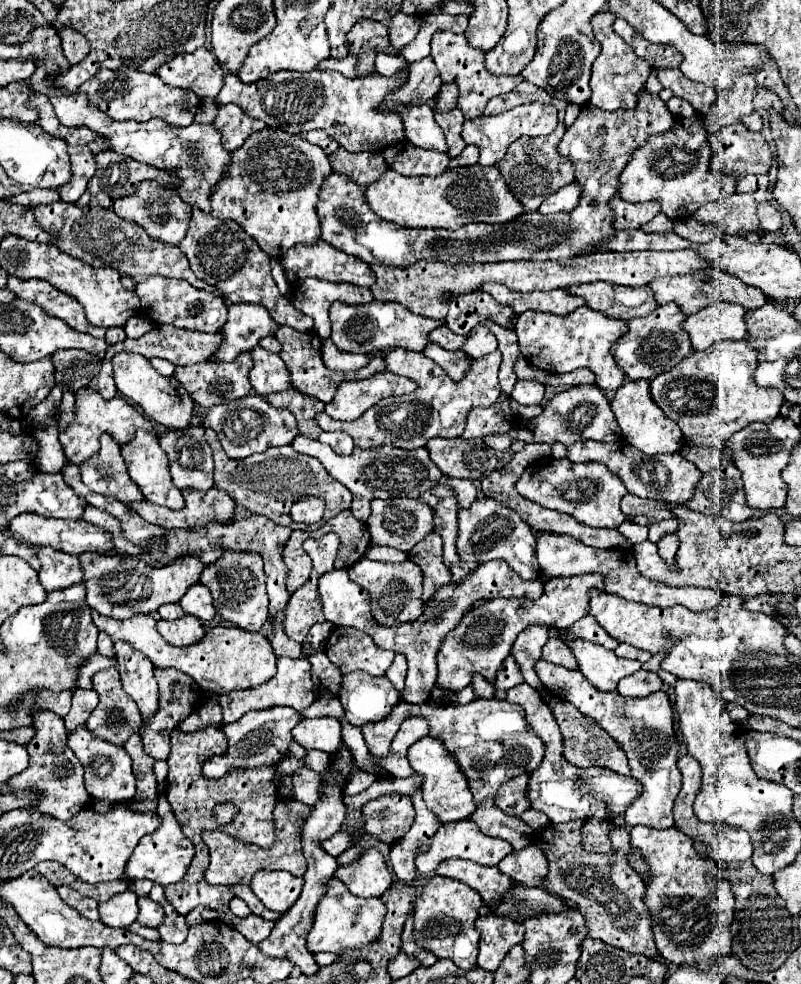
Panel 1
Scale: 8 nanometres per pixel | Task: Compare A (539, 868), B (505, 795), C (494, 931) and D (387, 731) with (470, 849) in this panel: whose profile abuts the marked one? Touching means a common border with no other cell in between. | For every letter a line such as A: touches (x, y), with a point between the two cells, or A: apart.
A: touches (504, 856)
B: apart
C: apart
D: touches (489, 835)

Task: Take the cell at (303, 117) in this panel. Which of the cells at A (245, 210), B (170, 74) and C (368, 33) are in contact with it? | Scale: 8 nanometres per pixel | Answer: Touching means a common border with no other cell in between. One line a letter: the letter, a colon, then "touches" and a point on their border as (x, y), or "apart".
A: touches (285, 130)
B: touches (222, 86)
C: touches (366, 75)

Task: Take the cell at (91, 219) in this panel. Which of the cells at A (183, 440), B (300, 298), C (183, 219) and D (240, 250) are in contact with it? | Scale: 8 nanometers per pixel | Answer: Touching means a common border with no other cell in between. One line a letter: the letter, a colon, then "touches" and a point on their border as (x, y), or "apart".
A: apart
B: apart
C: touches (142, 228)
D: touches (195, 274)

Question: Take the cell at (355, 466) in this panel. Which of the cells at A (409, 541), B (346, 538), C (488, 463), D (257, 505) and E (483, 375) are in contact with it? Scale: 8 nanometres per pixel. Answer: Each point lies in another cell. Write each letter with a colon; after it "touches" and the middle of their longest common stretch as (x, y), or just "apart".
A: touches (388, 498)
B: touches (355, 516)
C: touches (432, 461)
D: touches (325, 470)
E: touches (390, 444)

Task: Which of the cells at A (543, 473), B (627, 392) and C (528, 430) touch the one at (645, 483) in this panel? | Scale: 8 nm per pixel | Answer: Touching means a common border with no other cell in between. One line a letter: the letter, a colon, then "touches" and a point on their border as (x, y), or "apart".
A: touches (605, 466)
B: touches (644, 452)
C: touches (594, 440)

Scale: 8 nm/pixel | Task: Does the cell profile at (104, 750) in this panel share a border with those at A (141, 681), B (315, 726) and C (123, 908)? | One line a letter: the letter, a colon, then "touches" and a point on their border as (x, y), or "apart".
A: apart
B: apart
C: apart

